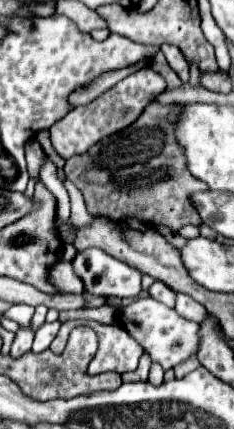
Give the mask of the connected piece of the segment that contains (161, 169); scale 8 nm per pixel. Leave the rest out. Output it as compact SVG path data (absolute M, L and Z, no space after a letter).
M151 102L127 130L99 140L87 154L65 162L65 176L81 190L87 212L111 220L137 218L153 226L167 226L173 232L187 224L201 224L189 194L209 190L209 186L185 168L185 150L173 134L181 110L183 104Z

